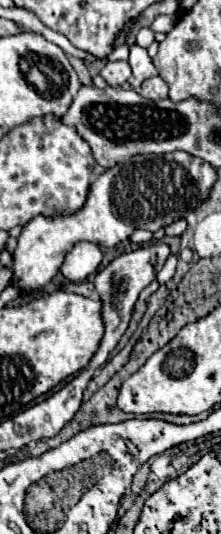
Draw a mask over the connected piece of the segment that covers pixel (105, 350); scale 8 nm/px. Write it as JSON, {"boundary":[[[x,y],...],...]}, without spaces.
{"boundary":[[[147,246],[147,248],[139,248],[133,250],[129,254],[121,254],[119,258],[115,258],[107,268],[103,268],[97,276],[95,276],[95,290],[99,292],[99,298],[103,302],[103,322],[105,322],[105,336],[99,344],[97,354],[93,356],[93,360],[97,360],[97,364],[89,366],[89,380],[91,374],[97,366],[101,366],[103,362],[107,362],[111,350],[117,346],[117,342],[121,340],[123,332],[127,330],[127,324],[131,320],[131,312],[133,312],[133,304],[139,298],[139,292],[155,280],[155,260],[157,260],[157,252],[155,246]]]}

